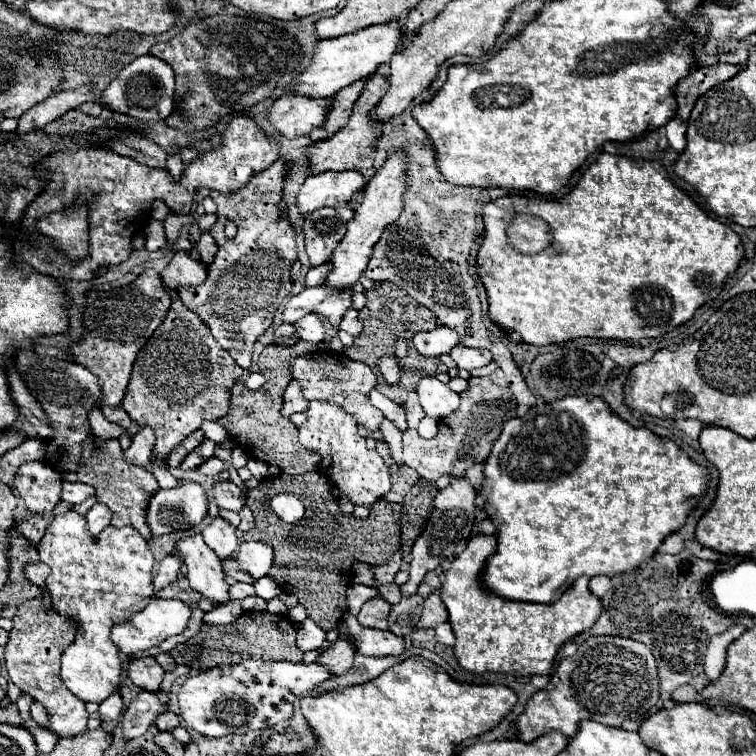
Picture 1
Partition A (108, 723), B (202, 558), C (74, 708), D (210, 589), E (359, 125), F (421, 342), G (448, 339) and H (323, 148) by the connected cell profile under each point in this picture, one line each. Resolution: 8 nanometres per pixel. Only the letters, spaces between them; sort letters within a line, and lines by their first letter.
A
B D
C
E H
F G

